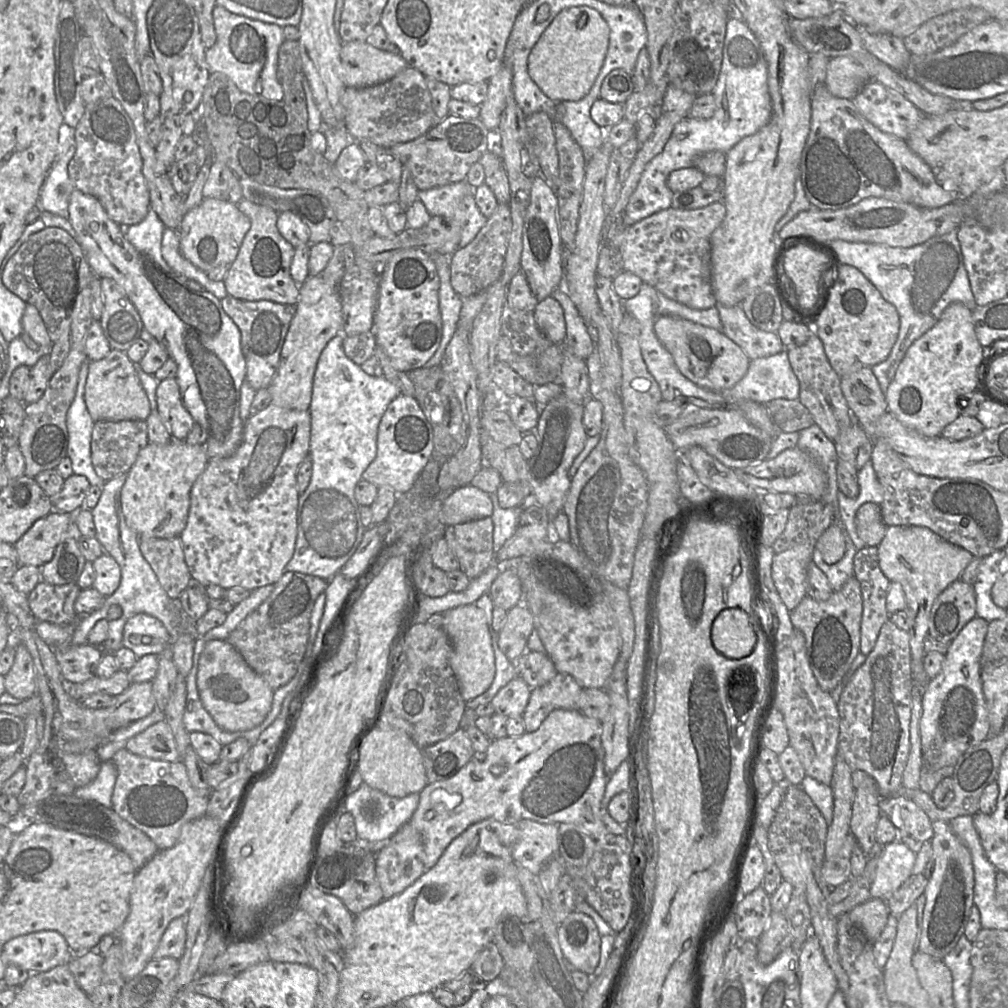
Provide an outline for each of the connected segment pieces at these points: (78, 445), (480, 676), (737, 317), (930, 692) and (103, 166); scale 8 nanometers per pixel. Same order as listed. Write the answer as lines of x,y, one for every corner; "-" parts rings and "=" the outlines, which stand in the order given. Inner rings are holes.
85,384
82,393
75,394
67,412
67,455
72,461
74,474
83,475
92,486
102,488
105,481
96,474
91,461
91,439
94,421
85,404
84,390
=
475,604
458,606
444,613
442,628
451,642
450,665
467,702
484,693
495,676
495,657
484,612
=
716,303
722,332
738,345
750,360
772,356
786,350
775,332
755,327
740,305
726,307
=
975,616
961,629
950,642
940,673
930,679
923,690
920,722
922,755
925,767
931,771
955,766
968,749
990,736
989,714
981,680
981,654
988,623
985,619
=
105,97
86,104
85,111
74,130
75,154
68,164
68,173
77,190
95,197
104,207
108,216
120,226
140,223
150,209
150,193
143,175
143,161
133,123
114,97

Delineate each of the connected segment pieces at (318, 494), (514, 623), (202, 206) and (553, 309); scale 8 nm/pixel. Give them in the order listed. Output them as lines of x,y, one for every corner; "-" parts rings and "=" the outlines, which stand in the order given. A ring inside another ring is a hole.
343,331
333,337
322,350
314,373
310,413
309,453
312,474
305,492
298,497
297,536
294,553
284,572
299,572
330,580
353,555
365,528
361,522
359,504
354,489
362,473
376,457
379,422
389,403
400,393
384,376
374,377
350,360
343,350
=
522,603
507,611
505,624
498,633
498,646
514,665
526,651
527,641
533,631
532,614
=
203,198
201,203
187,212
182,219
178,229
180,251
187,260
204,272
219,265
231,265
250,226
250,219
236,204
228,200
=
551,294
538,301
534,310
539,330
553,343
561,344
566,337
566,321
560,302

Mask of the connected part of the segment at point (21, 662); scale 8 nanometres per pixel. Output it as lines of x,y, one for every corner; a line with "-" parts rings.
22,643
15,648
15,660
5,676
5,690
11,696
25,700
36,693
36,674
33,658

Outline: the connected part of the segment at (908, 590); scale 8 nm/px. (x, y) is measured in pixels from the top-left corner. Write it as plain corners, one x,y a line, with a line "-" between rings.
887,526
885,536
877,548
881,571
891,582
898,582
903,588
911,617
911,660
921,661
926,654
923,645
935,599
960,578
974,556
924,526

